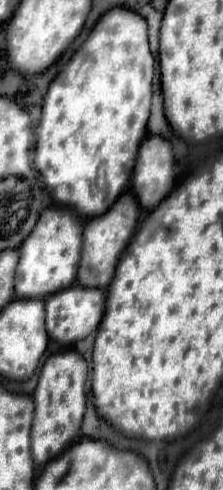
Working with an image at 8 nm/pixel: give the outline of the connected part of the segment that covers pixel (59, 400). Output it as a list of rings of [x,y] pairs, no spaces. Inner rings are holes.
[[[77,350],[57,352],[45,360],[33,392],[35,416],[31,426],[31,452],[37,466],[53,460],[79,438],[79,428],[85,414],[85,382],[87,362]]]

